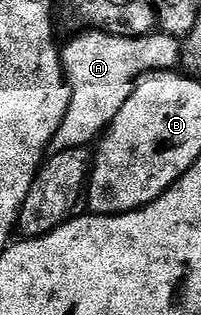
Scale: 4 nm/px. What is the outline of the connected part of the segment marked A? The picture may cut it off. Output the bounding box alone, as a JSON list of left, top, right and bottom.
[51,32,181,154]

